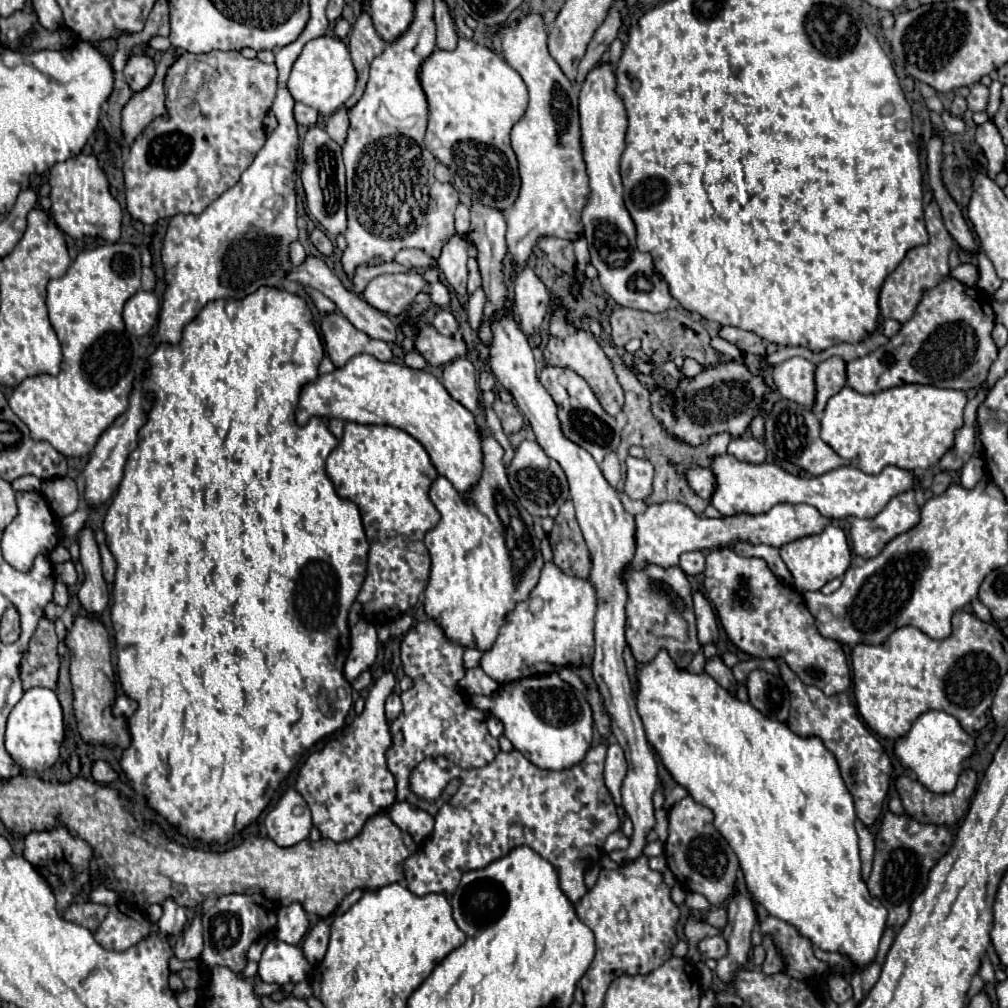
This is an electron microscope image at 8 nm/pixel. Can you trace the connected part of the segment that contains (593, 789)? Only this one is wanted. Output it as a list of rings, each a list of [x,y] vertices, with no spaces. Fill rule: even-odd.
[[[598,744],[588,750],[582,764],[562,772],[540,770],[518,750],[500,752],[494,762],[484,768],[460,770],[458,766],[446,764],[446,774],[458,776],[460,780],[472,780],[474,784],[466,784],[472,788],[458,788],[450,804],[440,808],[440,812],[436,814],[436,828],[432,838],[404,862],[404,878],[408,882],[408,888],[418,896],[424,896],[428,892],[452,894],[466,870],[484,868],[490,862],[504,858],[512,848],[530,846],[536,854],[546,858],[556,868],[560,890],[568,896],[568,900],[580,900],[588,892],[588,888],[584,886],[584,870],[588,862],[596,862],[600,858],[608,834],[620,828],[616,804],[612,796],[608,796],[608,788],[604,786],[604,754],[606,746]]]

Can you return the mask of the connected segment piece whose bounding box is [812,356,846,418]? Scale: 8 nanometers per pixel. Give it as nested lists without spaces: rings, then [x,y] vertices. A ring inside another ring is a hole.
[[[828,358],[816,366],[814,382],[816,382],[816,400],[812,406],[812,412],[820,418],[824,412],[824,406],[828,398],[836,392],[840,392],[846,384],[846,362],[842,358]]]

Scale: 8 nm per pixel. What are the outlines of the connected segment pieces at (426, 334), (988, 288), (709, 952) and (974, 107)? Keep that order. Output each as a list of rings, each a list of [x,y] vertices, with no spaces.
[[[422,326],[422,332],[416,340],[416,350],[432,366],[444,366],[456,356],[466,354],[466,344],[456,338],[444,338],[434,326]]]
[[[982,250],[978,252],[978,268],[980,268],[978,288],[982,288],[986,294],[992,294],[994,290],[998,290],[1000,288],[1000,278],[996,276],[992,262],[988,260],[988,256]]]
[[[712,936],[712,938],[704,938],[698,944],[698,950],[700,950],[704,960],[708,960],[708,958],[718,960],[718,958],[724,958],[728,954],[728,944],[722,936]]]
[[[974,84],[972,88],[970,88],[970,94],[968,94],[968,108],[972,110],[972,112],[982,112],[982,110],[986,110],[986,106],[988,106],[988,88],[986,86],[982,86],[982,84]]]

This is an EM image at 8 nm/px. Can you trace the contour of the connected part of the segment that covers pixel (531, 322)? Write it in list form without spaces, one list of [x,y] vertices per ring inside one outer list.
[[[532,268],[520,270],[514,282],[514,312],[526,336],[534,336],[534,332],[540,328],[548,304],[548,290],[532,272]]]

